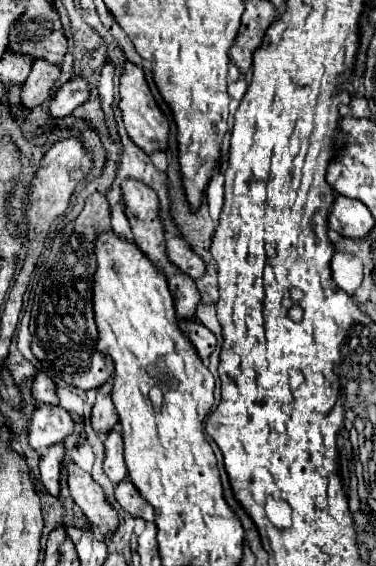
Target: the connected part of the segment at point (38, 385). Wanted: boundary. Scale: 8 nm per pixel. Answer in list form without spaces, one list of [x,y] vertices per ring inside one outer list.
[[[39,371],[33,381],[33,397],[37,403],[49,403],[49,405],[59,405],[57,397],[57,385],[51,381],[51,377],[45,371]]]

